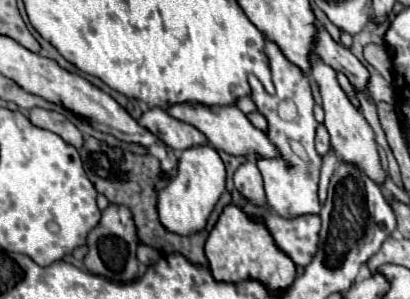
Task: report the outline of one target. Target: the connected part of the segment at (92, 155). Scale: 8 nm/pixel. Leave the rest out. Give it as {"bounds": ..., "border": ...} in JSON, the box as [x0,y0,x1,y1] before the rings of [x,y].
{"bounds":[79,138,231,264],"border":[[[85,138],[83,142],[83,148],[79,150],[81,152],[81,160],[83,160],[83,166],[85,166],[85,172],[89,174],[89,180],[93,182],[95,190],[99,194],[105,194],[109,198],[109,202],[113,204],[123,204],[127,208],[131,208],[133,216],[135,216],[135,222],[137,222],[137,234],[139,234],[139,240],[143,244],[149,244],[153,248],[157,248],[161,254],[171,254],[171,252],[181,252],[185,254],[191,262],[197,262],[197,264],[205,264],[207,258],[205,258],[205,252],[203,252],[203,244],[205,244],[205,238],[209,234],[209,228],[217,222],[219,214],[223,212],[223,208],[227,204],[231,204],[231,192],[223,192],[223,196],[219,198],[215,210],[211,212],[209,220],[207,220],[207,226],[197,232],[197,234],[189,234],[189,236],[181,236],[181,234],[175,234],[175,232],[169,232],[161,222],[159,222],[159,214],[157,214],[157,190],[155,190],[155,184],[159,182],[161,178],[161,164],[159,160],[153,156],[153,154],[133,154],[129,150],[121,150],[119,146],[109,146],[97,138]]]}

